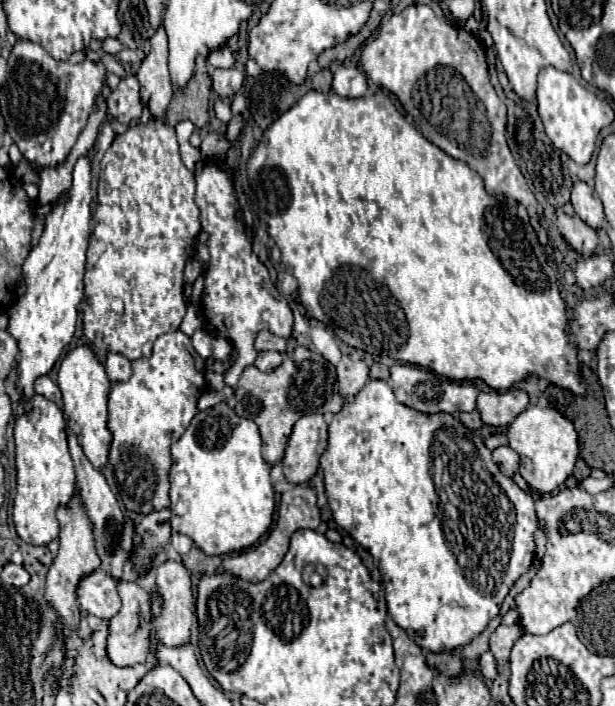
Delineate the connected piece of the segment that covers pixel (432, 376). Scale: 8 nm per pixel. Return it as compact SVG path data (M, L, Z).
M393 364L389 368L391 372L391 388L397 400L409 408L415 408L425 414L433 412L473 412L475 410L475 400L479 394L479 388L469 382L469 380L449 380L443 374L437 374L427 368L419 368L413 364Z

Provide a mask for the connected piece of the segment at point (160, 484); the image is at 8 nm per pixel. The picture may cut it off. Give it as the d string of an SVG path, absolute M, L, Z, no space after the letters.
M181 330L171 334L163 334L157 338L153 346L153 354L149 358L139 358L133 362L133 374L125 382L113 382L109 390L109 430L113 434L109 462L115 470L119 496L125 502L129 512L155 512L161 508L169 508L169 468L171 454L169 446L183 436L189 428L193 416L197 414L197 398L207 390L205 371L201 367L201 357L193 352L191 338Z

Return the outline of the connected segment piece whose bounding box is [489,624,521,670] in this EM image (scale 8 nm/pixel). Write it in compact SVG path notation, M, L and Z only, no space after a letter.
M516 624L510 626L499 625L499 628L491 634L491 638L489 638L489 650L495 654L499 670L507 664L507 656L509 656L511 648L513 648L513 644L515 644L515 640L519 636L521 636L521 632L519 632Z

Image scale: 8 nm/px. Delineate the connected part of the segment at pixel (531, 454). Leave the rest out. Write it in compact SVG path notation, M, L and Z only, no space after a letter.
M527 408L521 412L515 422L509 426L507 432L509 446L519 454L519 474L527 480L527 484L539 492L553 492L557 490L567 476L573 472L577 456L579 456L579 442L573 422L561 414L557 408Z

